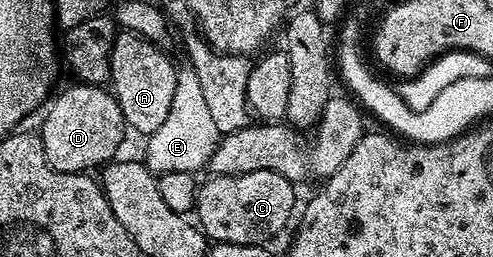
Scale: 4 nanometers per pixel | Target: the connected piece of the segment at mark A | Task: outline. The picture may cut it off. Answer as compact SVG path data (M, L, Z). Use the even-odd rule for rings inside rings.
M130 30L120 31L111 48L110 91L120 104L126 127L132 133L140 132L143 138L165 123L165 118L169 118L169 106L173 106L173 90L177 90L179 73L176 61L171 61L167 55L164 49Z

